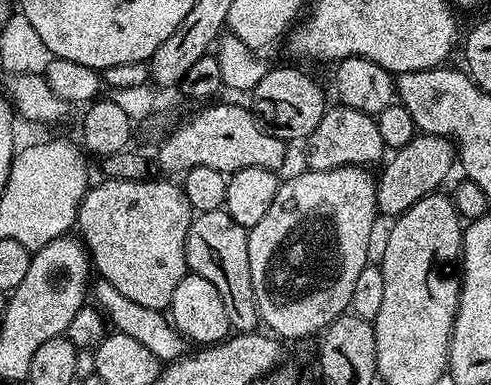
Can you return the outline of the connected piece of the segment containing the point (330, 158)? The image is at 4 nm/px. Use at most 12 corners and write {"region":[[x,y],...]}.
{"region":[[329,105],[303,139],[309,170],[372,168],[375,117]]}

